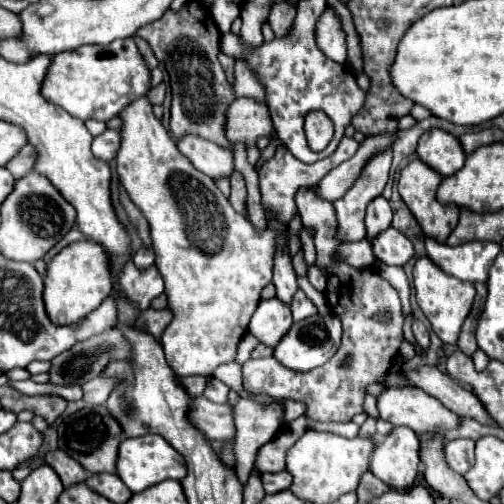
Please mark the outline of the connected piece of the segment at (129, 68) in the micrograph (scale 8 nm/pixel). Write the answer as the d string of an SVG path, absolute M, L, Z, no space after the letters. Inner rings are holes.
M134 38L130 40L114 40L106 46L100 44L88 44L70 52L60 52L58 56L54 56L54 62L48 70L48 76L44 80L42 86L42 94L48 102L54 102L58 106L62 106L68 114L80 118L80 120L102 120L108 122L116 116L120 116L120 112L130 106L130 102L138 100L138 98L146 98L148 92L152 90L152 74L148 68L148 62L144 60L144 56L140 54L140 50L134 44Z

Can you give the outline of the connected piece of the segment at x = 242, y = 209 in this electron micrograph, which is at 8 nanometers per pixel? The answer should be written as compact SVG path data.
M234 172L230 176L230 184L232 184L232 194L230 194L230 204L234 206L234 210L242 216L246 216L246 198L248 198L246 182L242 178L240 172Z

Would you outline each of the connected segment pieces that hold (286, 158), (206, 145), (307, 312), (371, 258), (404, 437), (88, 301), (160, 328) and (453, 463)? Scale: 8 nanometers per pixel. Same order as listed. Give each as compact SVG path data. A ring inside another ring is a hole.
M344 136L344 140L340 142L340 146L336 148L336 152L334 152L332 156L328 156L328 158L324 158L324 160L318 160L318 162L314 162L314 164L304 164L304 162L296 160L286 146L280 144L280 146L276 148L274 158L268 160L268 162L262 166L262 170L258 172L264 210L276 214L278 220L282 220L284 224L288 224L288 220L290 220L290 218L294 216L294 212L296 212L296 204L294 204L294 194L296 194L296 190L298 190L300 186L314 186L314 184L318 184L318 180L322 180L332 168L336 168L336 166L342 164L344 160L352 158L352 156L356 154L356 150L358 150L358 142L352 140L352 138L348 138L348 136Z
M184 136L178 142L178 150L192 162L192 166L214 180L228 178L234 172L234 156L214 142L198 136Z
M298 290L298 292L294 294L292 314L294 314L294 322L304 320L304 318L308 318L308 316L314 316L314 314L316 314L314 304L312 304L312 302L306 298L306 294L302 294L302 290Z
M366 238L358 240L358 242L342 244L340 250L338 250L338 256L344 262L348 262L350 266L354 266L354 268L370 268L376 262L372 246L370 246L370 242Z
M396 426L376 444L370 458L370 472L390 488L410 488L418 476L420 440L410 428Z
M80 240L60 250L46 268L44 308L52 324L68 326L90 314L112 292L112 276L106 266L106 252L92 240Z
M148 308L146 312L140 314L138 318L138 324L142 330L150 332L152 336L160 338L160 334L164 332L166 324L170 324L172 316L170 316L170 308L162 308L162 310L154 310L154 308Z
M468 438L452 440L446 444L444 454L446 454L448 466L454 472L466 474L474 464L474 440L468 440Z

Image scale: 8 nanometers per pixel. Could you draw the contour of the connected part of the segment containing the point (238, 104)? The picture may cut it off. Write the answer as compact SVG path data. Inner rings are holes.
M236 98L228 112L226 122L226 136L230 142L242 142L248 150L248 162L258 162L258 148L256 140L262 136L270 136L274 132L270 124L268 106L260 100L250 98Z

